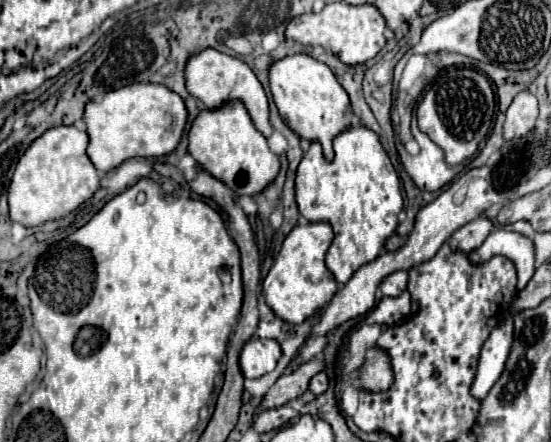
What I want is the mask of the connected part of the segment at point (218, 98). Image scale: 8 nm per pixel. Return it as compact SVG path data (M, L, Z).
M206 48L206 50L202 50L202 52L188 58L184 74L186 74L188 92L192 96L200 98L206 108L218 108L222 102L228 102L228 100L240 100L240 102L244 102L248 114L252 116L254 126L264 136L270 136L274 132L274 128L268 122L268 100L266 100L264 88L258 82L252 68L246 62L242 62L240 58L224 54L216 48Z

